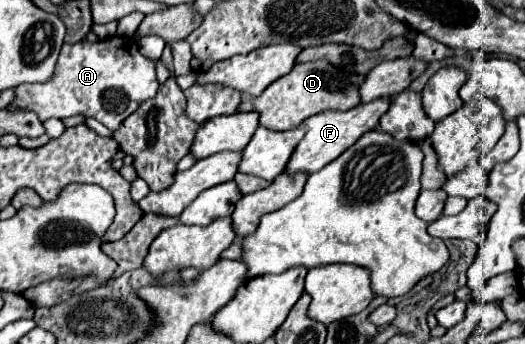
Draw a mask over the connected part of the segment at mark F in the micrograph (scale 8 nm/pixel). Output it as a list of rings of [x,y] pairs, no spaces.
[[[380,97],[380,99],[374,99],[370,103],[360,103],[348,111],[322,111],[318,115],[308,117],[302,123],[306,129],[306,135],[298,143],[286,171],[288,173],[296,173],[296,171],[314,173],[314,171],[322,169],[326,163],[334,161],[340,153],[344,153],[348,147],[352,147],[366,131],[372,131],[378,127],[378,121],[380,121],[382,113],[388,111],[390,101],[392,101],[392,97]]]

